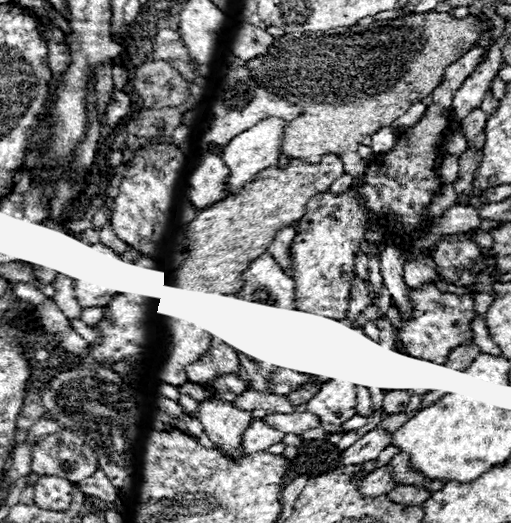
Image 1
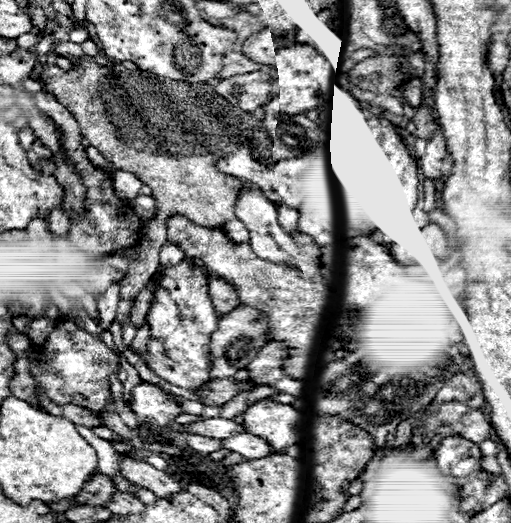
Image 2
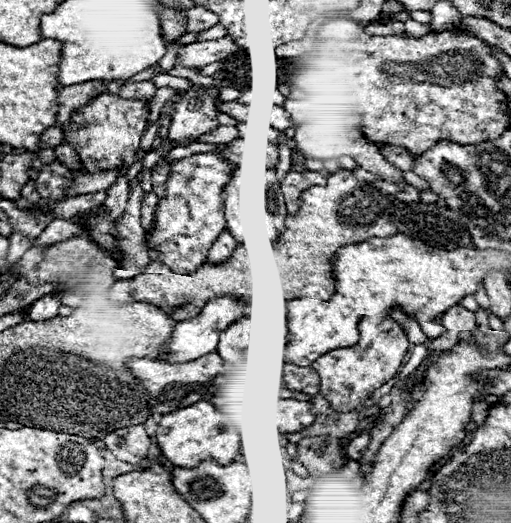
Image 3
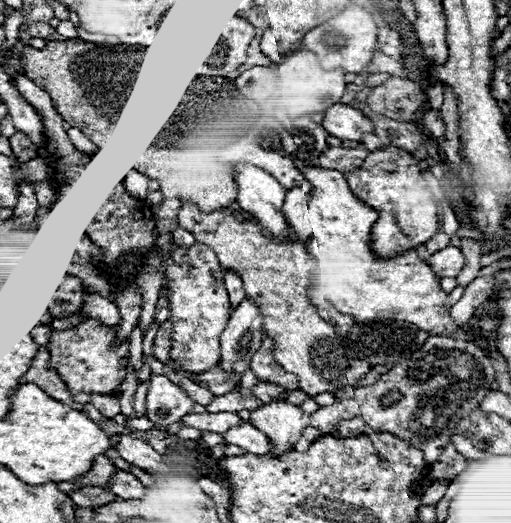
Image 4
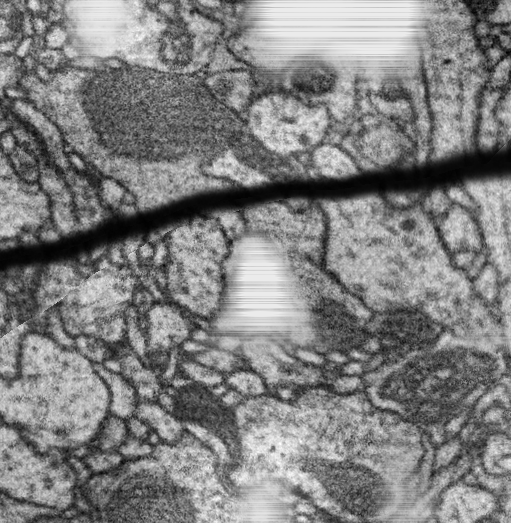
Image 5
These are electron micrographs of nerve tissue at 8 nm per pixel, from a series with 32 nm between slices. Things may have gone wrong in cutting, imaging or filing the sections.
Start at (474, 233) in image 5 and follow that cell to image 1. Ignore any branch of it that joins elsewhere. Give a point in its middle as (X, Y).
(91, 290)

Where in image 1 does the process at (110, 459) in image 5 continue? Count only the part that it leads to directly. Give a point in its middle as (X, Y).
(402, 496)

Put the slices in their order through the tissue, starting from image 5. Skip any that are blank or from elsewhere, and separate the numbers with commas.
5, 2, 3, 4, 1

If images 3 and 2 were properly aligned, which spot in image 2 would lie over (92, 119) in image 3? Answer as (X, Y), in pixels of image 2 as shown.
(48, 374)

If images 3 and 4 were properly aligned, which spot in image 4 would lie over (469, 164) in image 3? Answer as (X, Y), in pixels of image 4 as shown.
(403, 414)

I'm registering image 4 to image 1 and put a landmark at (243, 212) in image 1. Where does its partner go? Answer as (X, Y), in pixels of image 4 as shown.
(267, 253)

